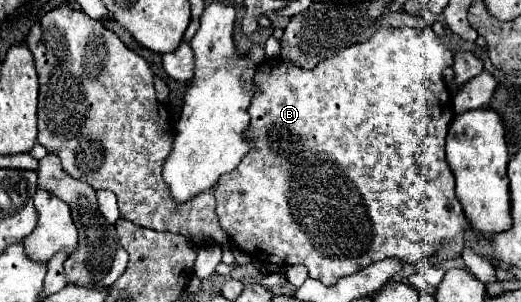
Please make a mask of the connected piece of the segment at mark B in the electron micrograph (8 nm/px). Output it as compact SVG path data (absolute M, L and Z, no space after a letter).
M380 27L370 39L356 43L352 47L342 49L338 55L320 61L312 71L298 69L294 65L286 65L284 61L264 63L256 73L254 81L260 85L260 91L254 95L250 105L250 139L254 141L254 149L242 157L240 165L222 175L216 189L216 213L220 217L220 225L228 231L232 245L250 253L256 261L264 265L294 265L300 263L308 269L308 275L324 285L334 285L336 279L344 275L358 273L366 265L386 259L398 257L410 265L416 265L424 259L424 253L434 245L442 245L448 239L454 239L458 233L470 229L462 205L454 193L454 175L444 157L446 133L448 125L454 119L454 105L450 91L444 83L442 69L444 69L444 45L442 41L426 29L410 29L410 27Z

